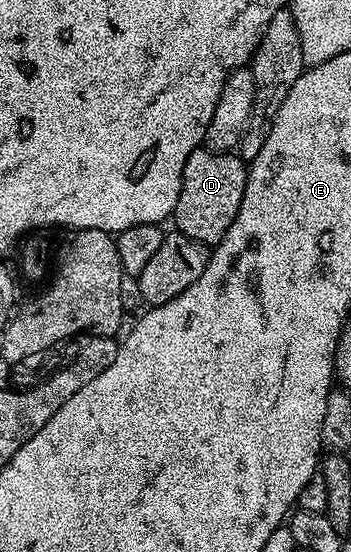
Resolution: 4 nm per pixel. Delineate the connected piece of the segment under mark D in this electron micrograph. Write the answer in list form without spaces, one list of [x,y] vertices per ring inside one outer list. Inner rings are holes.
[[[205,146],[194,151],[188,162],[184,162],[180,198],[176,198],[172,217],[173,227],[201,244],[219,244],[240,210],[247,171],[242,157],[234,152],[213,152]]]

